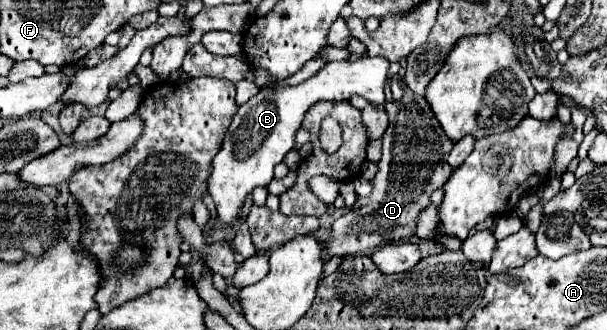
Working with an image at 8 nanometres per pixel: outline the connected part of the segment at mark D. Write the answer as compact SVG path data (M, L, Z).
M406 87L400 101L386 101L384 107L390 123L382 137L384 151L378 161L378 173L372 181L372 193L368 197L358 197L354 209L334 221L334 241L330 239L326 243L324 259L330 259L332 255L360 255L366 249L402 243L414 237L418 215L432 205L432 191L442 189L452 173L446 159L454 147L454 141L444 135L432 107L424 97L414 97Z

